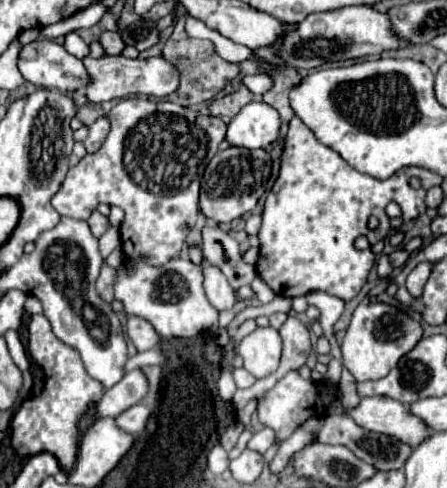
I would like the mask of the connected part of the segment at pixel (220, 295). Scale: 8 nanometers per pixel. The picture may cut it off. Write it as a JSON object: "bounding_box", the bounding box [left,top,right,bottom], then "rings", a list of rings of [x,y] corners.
{"bounding_box":[203,260,237,312],"rings":[[[203,260],[203,268],[205,268],[205,292],[207,292],[209,302],[219,312],[221,310],[231,310],[237,302],[235,290],[229,286],[227,278],[217,268],[207,264],[205,260]]]}

